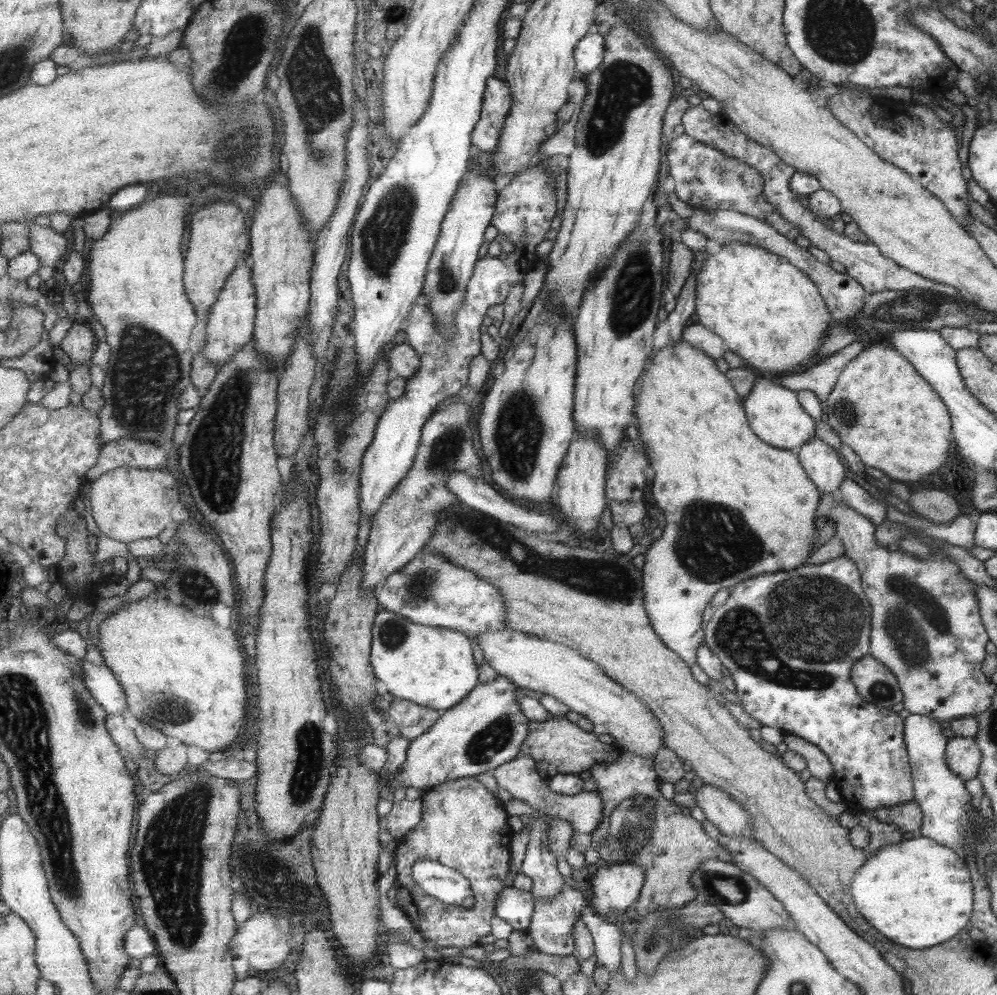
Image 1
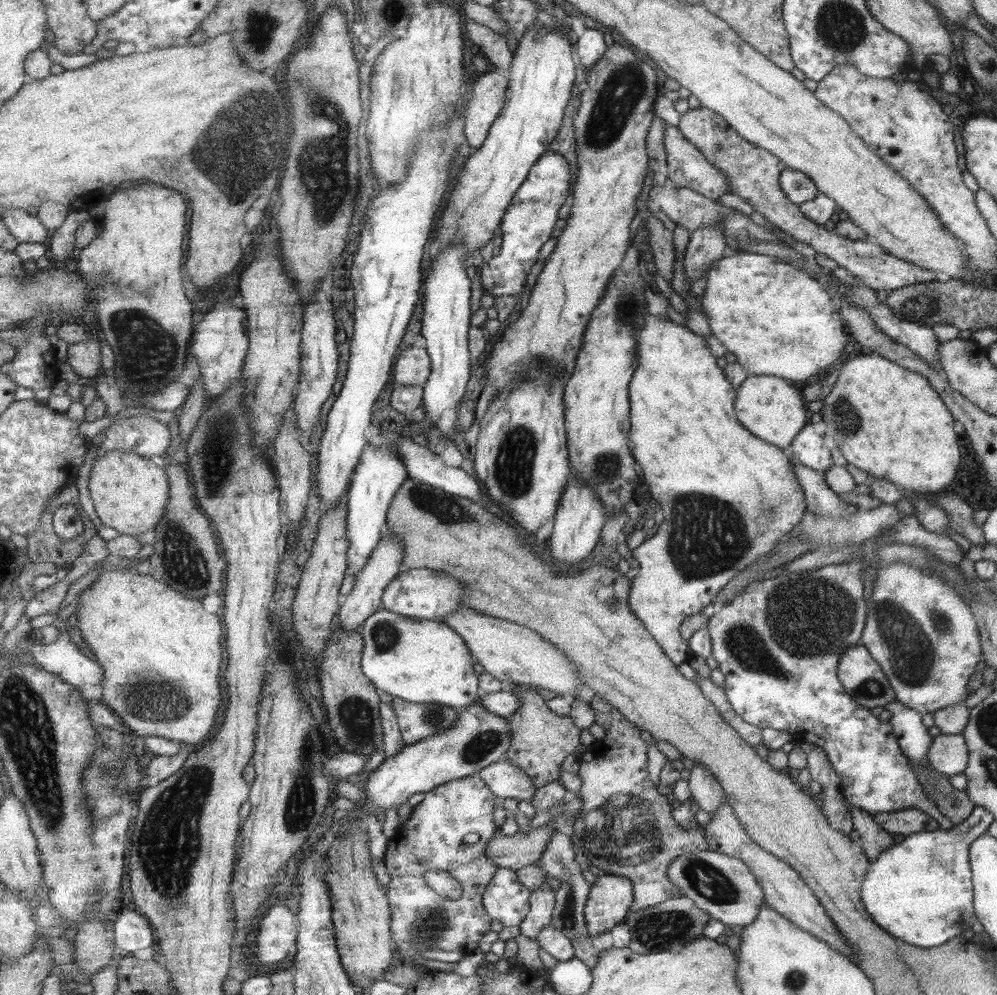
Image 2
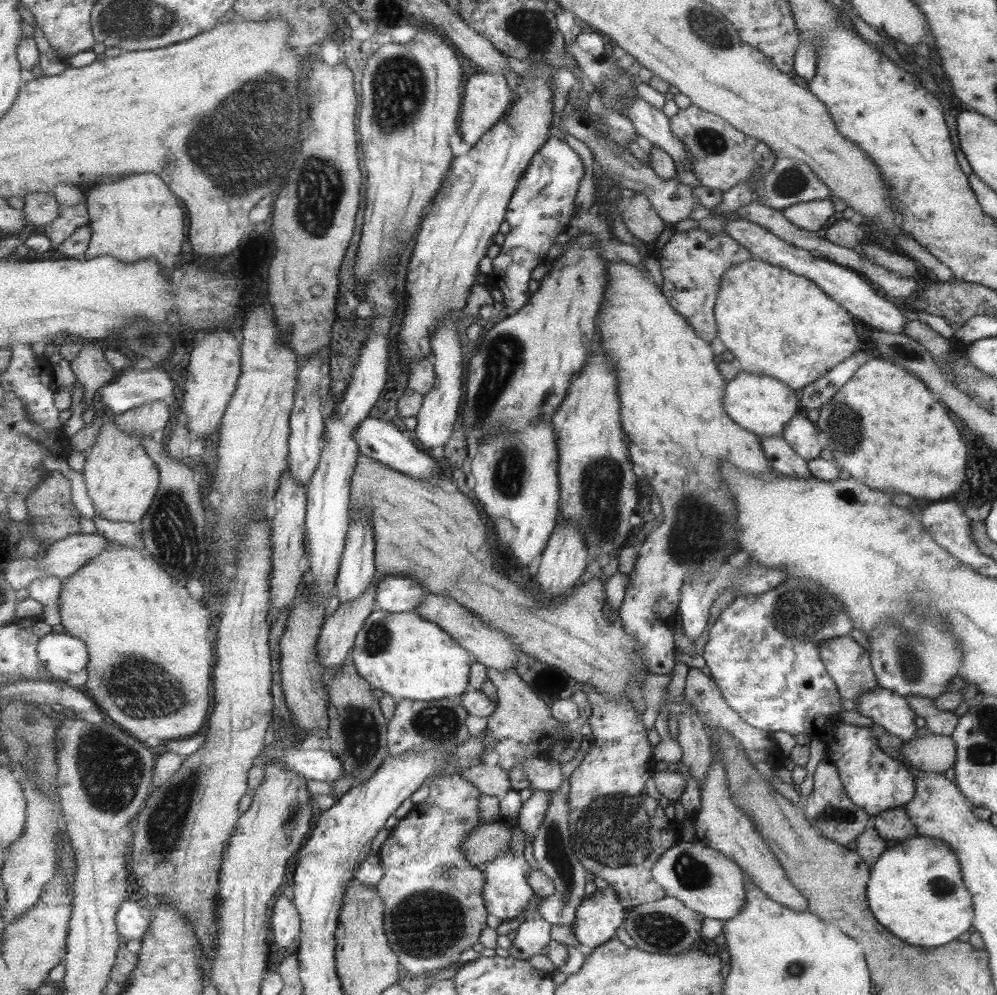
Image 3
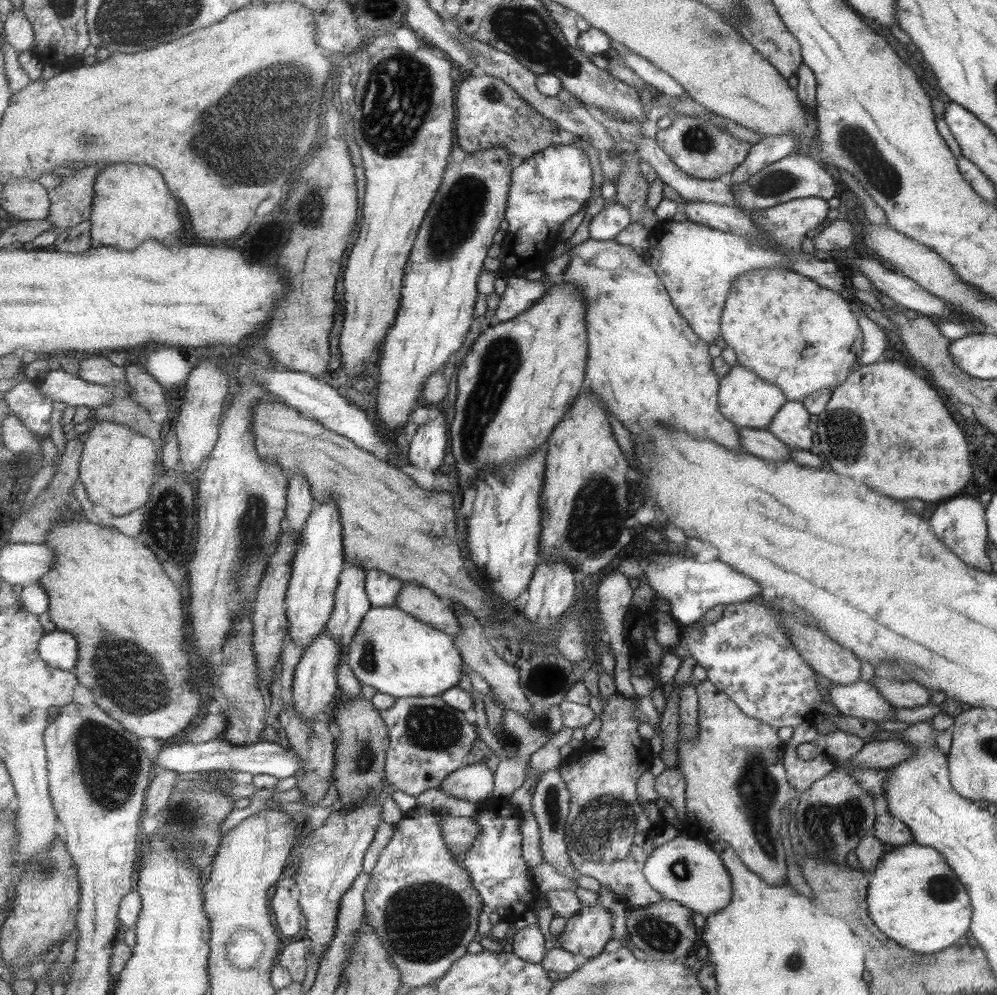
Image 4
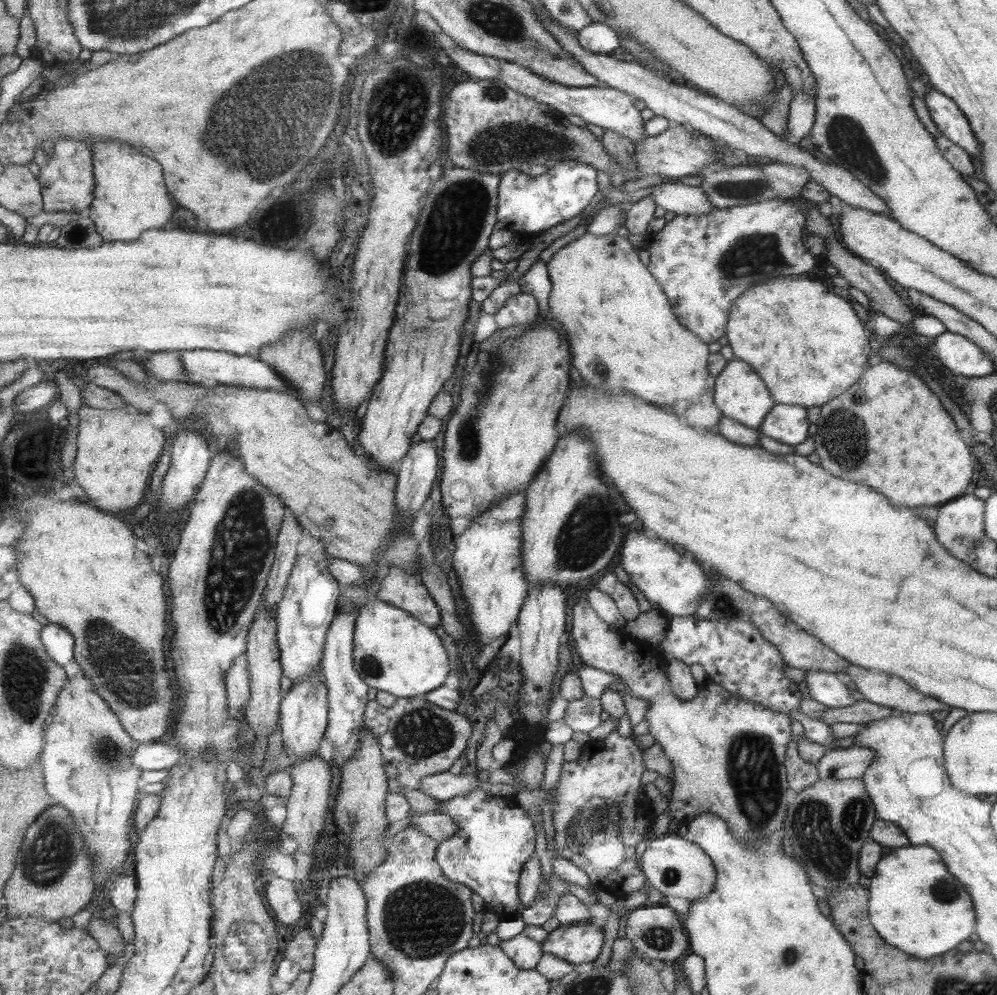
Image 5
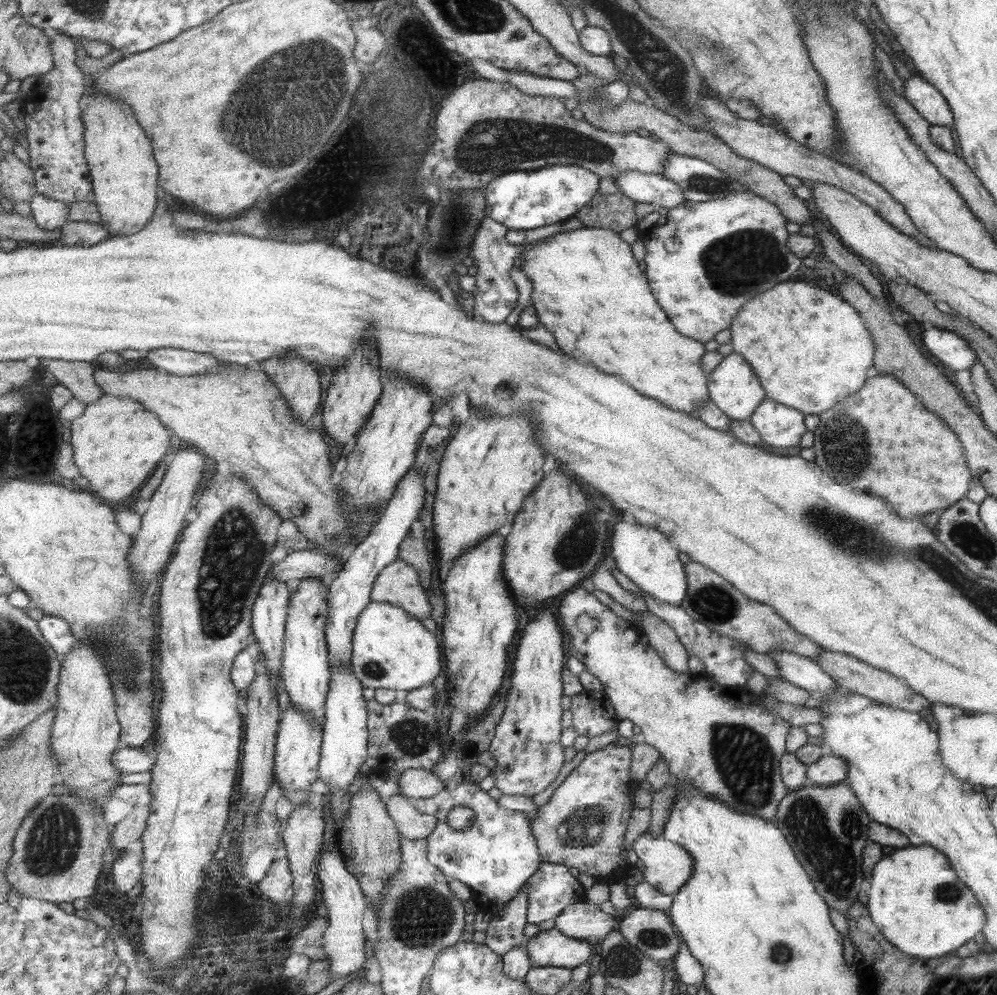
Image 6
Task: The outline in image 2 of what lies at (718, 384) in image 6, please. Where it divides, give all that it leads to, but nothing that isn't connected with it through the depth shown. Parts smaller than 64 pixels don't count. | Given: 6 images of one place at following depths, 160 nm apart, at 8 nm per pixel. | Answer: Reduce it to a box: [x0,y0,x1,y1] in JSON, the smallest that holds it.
[735,375,807,451]

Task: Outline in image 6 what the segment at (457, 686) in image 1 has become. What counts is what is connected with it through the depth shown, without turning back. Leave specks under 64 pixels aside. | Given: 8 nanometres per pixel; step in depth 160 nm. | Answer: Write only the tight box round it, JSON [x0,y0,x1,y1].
[352,601,443,692]

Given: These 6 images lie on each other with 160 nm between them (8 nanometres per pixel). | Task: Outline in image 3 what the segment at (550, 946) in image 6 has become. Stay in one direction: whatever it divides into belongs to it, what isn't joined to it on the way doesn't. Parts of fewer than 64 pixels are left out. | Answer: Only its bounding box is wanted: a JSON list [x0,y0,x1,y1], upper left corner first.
[572,887,627,948]

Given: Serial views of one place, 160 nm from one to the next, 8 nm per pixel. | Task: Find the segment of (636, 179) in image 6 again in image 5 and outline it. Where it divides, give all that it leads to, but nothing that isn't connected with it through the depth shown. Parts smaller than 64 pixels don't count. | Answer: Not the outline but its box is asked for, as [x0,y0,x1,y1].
[650,181,714,216]

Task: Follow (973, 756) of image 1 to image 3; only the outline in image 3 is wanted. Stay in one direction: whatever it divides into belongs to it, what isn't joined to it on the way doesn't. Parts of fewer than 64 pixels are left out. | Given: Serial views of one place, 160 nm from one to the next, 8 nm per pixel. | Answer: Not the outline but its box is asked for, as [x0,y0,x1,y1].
[898,732,955,772]

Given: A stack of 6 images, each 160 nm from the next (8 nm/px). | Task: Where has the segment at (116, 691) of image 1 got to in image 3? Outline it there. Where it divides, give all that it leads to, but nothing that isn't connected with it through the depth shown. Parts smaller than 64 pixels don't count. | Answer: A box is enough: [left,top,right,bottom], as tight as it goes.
[38,631,90,682]

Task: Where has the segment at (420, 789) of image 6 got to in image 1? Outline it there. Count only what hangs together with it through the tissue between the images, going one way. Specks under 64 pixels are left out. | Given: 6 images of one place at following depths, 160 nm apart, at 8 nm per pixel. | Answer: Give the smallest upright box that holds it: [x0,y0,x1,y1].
[494,756,603,834]

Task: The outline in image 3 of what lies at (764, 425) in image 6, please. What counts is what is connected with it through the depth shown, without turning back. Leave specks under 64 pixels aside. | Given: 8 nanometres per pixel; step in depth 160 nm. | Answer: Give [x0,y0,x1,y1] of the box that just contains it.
[780,413,819,461]

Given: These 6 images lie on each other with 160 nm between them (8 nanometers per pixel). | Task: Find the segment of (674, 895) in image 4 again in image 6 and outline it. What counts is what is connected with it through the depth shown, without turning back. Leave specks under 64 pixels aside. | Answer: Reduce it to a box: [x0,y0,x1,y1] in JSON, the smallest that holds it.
[631,832,693,896]

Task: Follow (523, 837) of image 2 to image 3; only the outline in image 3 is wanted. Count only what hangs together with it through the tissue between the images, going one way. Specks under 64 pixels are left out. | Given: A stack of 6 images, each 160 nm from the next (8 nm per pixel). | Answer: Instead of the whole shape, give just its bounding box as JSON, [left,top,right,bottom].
[462,823,512,868]

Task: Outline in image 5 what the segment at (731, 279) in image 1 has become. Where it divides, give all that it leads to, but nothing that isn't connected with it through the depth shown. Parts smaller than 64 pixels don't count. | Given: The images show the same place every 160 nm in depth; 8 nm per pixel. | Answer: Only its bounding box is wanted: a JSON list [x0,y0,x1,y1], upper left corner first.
[725,275,871,409]

